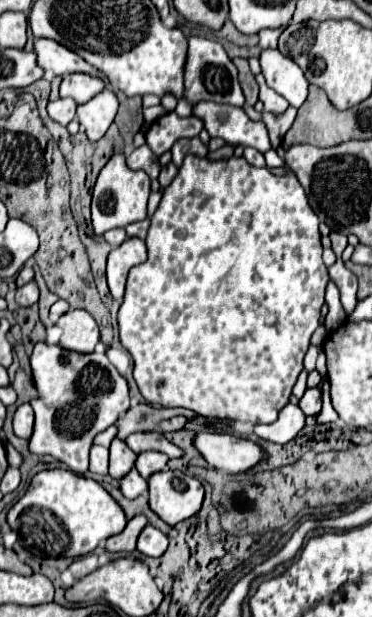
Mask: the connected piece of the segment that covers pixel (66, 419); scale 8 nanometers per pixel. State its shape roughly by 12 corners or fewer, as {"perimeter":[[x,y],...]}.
{"perimeter":[[39,341],[33,455],[73,473],[129,409],[105,353]]}

